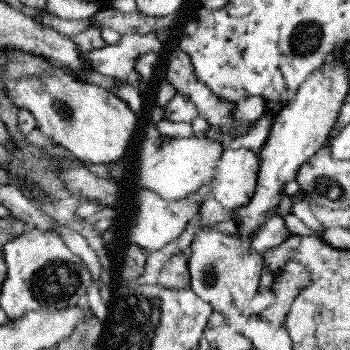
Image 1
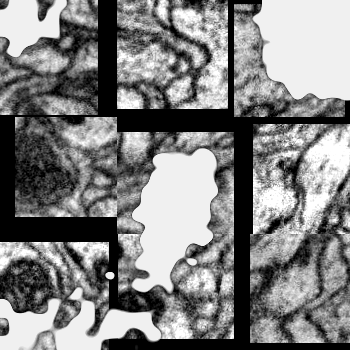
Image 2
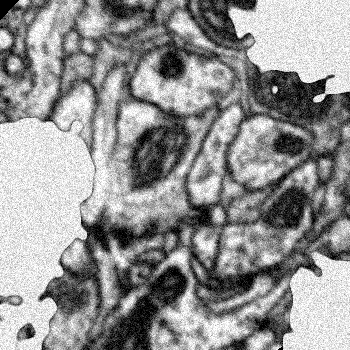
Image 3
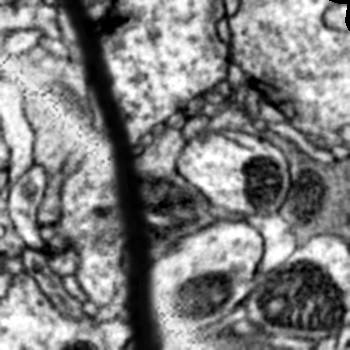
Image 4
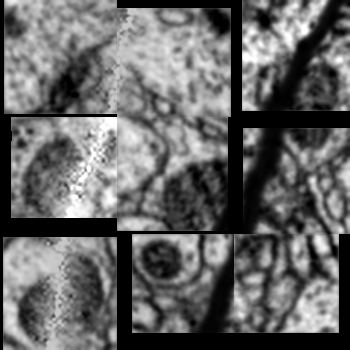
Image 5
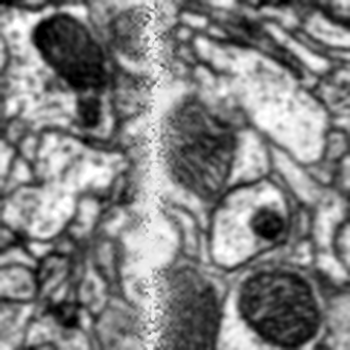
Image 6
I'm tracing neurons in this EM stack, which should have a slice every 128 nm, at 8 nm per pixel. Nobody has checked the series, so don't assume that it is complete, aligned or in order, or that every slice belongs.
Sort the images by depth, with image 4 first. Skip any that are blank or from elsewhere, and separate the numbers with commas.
4, 5, 6, 3, 2, 1

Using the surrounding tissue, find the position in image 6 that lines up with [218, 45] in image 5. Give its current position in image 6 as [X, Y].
[39, 157]

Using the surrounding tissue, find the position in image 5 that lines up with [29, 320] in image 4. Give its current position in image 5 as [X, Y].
[321, 306]

